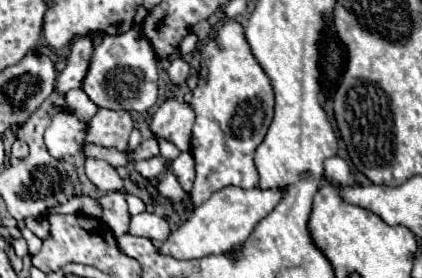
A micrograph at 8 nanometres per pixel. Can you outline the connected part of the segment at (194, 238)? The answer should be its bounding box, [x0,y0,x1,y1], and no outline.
[159,186,281,260]

